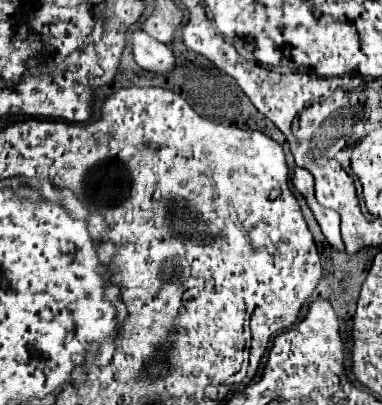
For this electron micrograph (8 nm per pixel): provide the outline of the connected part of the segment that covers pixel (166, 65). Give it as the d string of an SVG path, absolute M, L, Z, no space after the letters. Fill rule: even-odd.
M134 31L132 33L132 51L136 63L144 71L152 73L170 73L176 67L174 53L168 45L152 39L144 31Z

